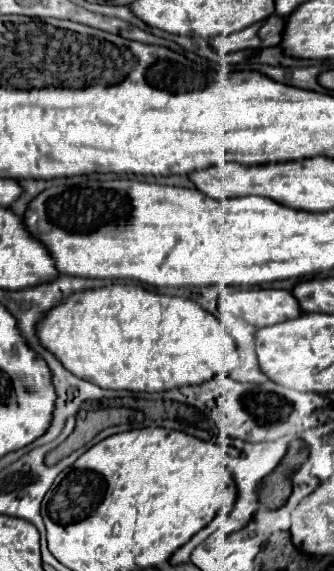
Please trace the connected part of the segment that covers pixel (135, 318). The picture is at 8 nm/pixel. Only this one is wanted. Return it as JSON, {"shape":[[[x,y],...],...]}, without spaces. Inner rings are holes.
{"shape":[[[110,284],[74,292],[42,316],[40,324],[36,324],[36,336],[68,372],[110,390],[162,392],[184,384],[202,384],[216,374],[232,372],[240,364],[234,340],[226,334],[214,314],[206,312],[192,300],[156,294],[136,284]]]}

